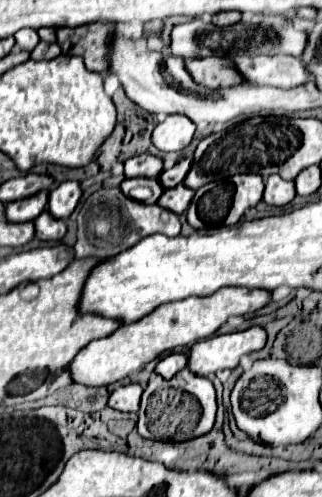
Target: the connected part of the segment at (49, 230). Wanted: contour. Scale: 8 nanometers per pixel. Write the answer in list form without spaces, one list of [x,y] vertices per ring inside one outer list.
[[[47,210],[33,222],[35,224],[35,236],[45,242],[59,242],[63,240],[67,226],[63,220],[55,220]]]

